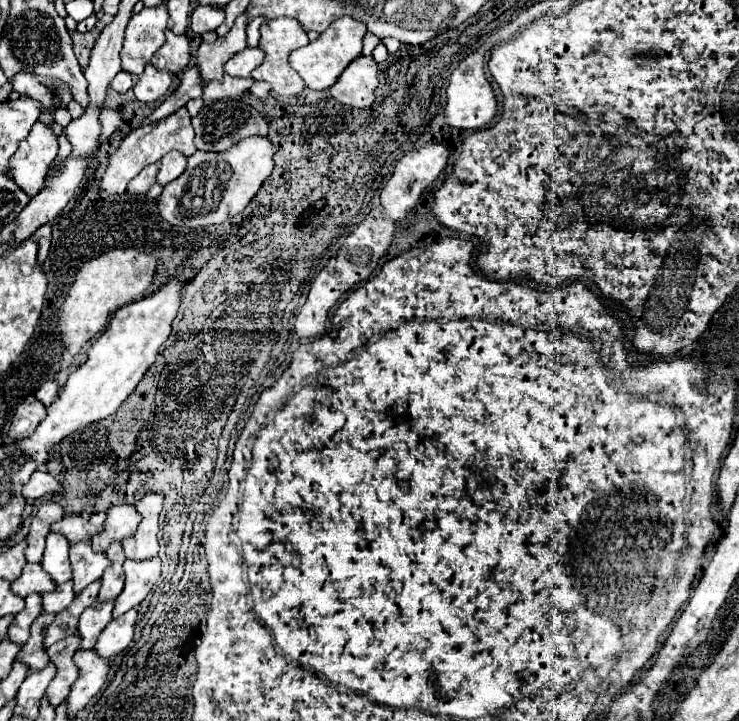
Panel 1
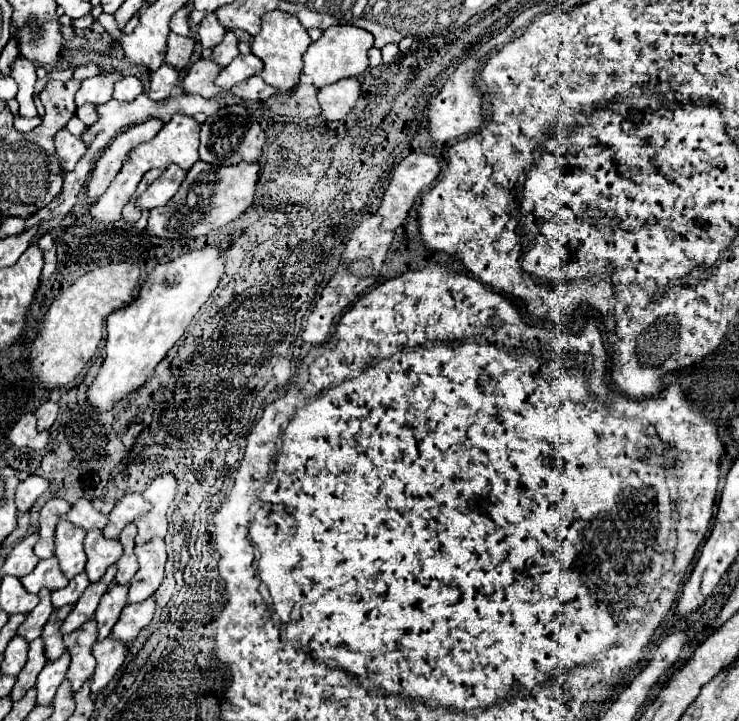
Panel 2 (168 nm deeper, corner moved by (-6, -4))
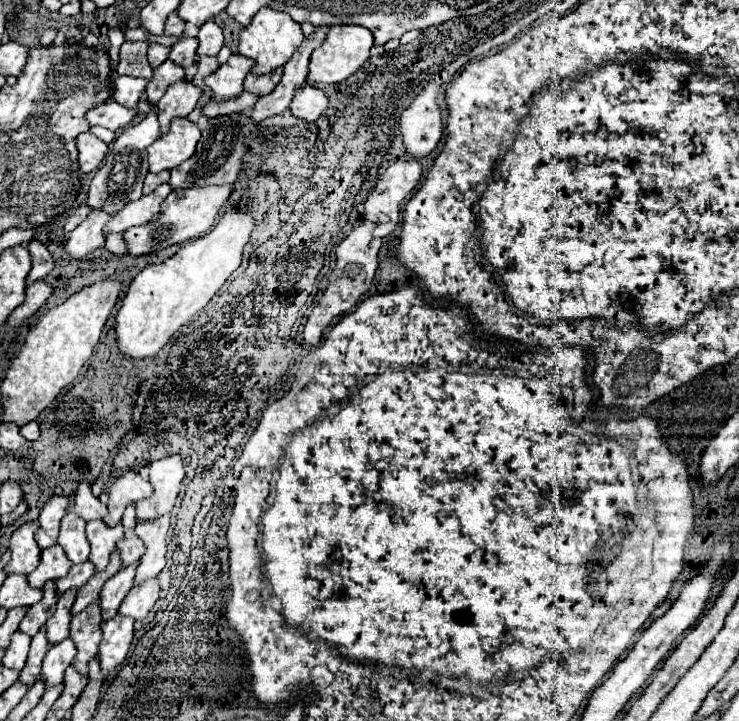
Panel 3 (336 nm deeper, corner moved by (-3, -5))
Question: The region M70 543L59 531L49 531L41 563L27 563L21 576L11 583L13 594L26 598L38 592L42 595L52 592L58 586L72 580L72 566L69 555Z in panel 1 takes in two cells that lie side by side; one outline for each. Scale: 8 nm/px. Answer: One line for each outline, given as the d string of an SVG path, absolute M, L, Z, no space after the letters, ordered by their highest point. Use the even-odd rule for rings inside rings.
M49 531L41 564L57 585L72 580L69 549L70 543L64 534L59 531Z
M27 563L21 576L11 583L11 590L13 594L24 599L34 592L38 592L39 595L52 592L57 586L57 583L52 581L51 576L43 569L41 563Z

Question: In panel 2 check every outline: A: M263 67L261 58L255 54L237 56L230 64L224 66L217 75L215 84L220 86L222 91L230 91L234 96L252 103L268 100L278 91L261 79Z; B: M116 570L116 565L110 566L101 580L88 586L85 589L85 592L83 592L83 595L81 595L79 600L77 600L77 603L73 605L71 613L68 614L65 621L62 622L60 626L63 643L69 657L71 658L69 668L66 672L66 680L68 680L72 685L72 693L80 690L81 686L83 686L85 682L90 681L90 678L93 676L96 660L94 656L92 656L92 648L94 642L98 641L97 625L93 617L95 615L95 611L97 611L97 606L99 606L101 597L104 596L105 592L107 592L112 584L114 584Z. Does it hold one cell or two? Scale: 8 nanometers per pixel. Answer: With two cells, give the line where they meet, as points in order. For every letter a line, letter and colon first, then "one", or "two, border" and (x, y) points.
A: two, border (259, 75), (251, 75), (239, 81), (230, 90)
B: two, border (92, 618), (87, 619), (77, 629), (62, 635)

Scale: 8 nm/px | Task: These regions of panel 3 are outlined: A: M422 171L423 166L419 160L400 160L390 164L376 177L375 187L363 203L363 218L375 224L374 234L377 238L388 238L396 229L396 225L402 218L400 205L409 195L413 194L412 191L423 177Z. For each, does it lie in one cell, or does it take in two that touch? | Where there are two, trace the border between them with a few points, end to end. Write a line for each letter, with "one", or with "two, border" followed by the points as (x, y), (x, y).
A: one

